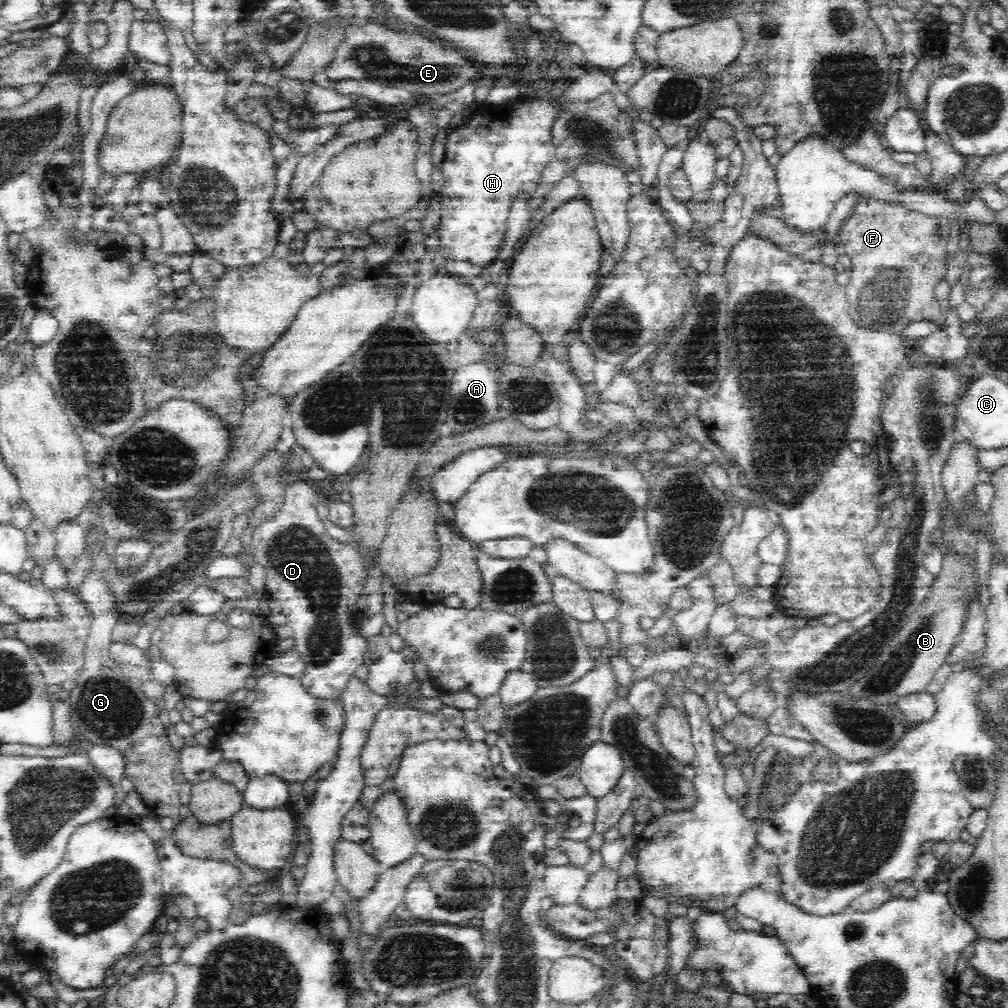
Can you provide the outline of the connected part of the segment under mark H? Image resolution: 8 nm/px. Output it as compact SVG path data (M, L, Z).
M524 96L498 105L484 102L466 124L449 133L441 163L444 186L437 193L440 197L441 220L436 234L440 244L431 251L432 255L437 252L445 258L465 260L484 269L498 258L507 234L512 199L520 191L534 192L544 168L556 159L551 138L556 113L555 101L553 98L547 100L547 97L529 100Z

